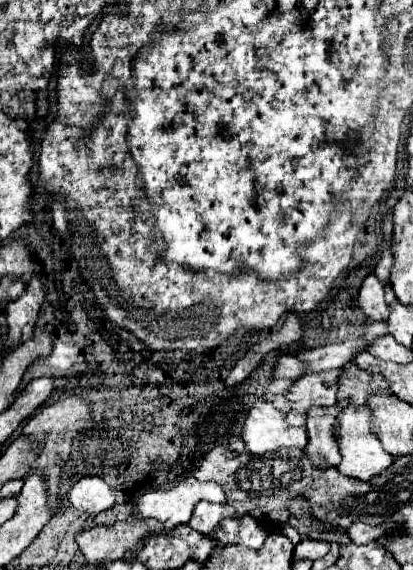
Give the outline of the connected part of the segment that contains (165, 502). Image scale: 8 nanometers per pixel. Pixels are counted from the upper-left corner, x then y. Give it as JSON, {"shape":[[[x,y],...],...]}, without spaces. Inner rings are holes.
{"shape":[[[186,478],[170,490],[150,490],[142,494],[136,502],[136,508],[140,518],[154,518],[162,522],[166,530],[170,530],[190,520],[194,504],[198,504],[198,500],[222,504],[226,502],[226,496],[216,482]]]}

